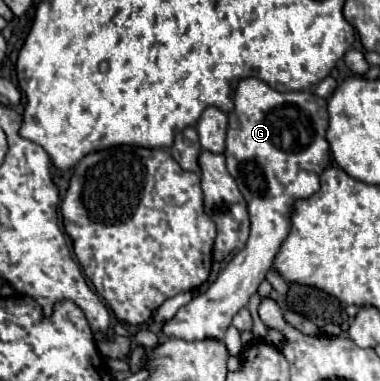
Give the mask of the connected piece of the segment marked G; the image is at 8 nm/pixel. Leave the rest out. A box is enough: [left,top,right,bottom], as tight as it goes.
[162,77,330,341]

